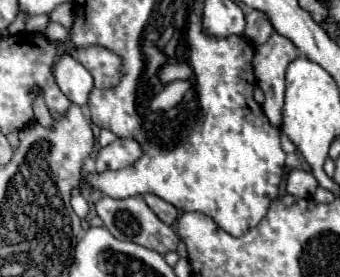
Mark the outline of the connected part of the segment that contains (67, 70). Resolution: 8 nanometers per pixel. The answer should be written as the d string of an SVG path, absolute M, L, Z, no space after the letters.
M62 55L54 65L54 77L62 93L74 103L74 105L88 105L90 91L94 87L92 75L70 55Z

